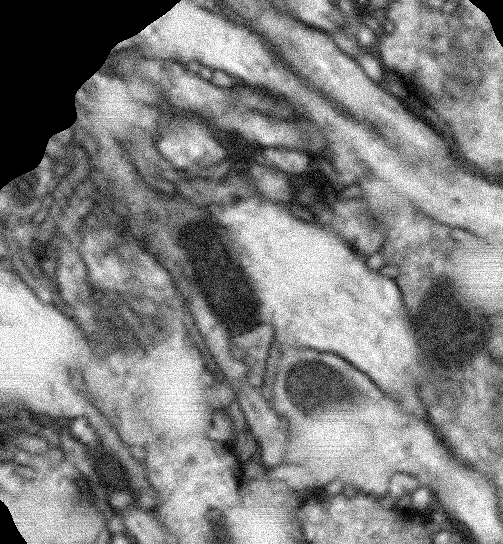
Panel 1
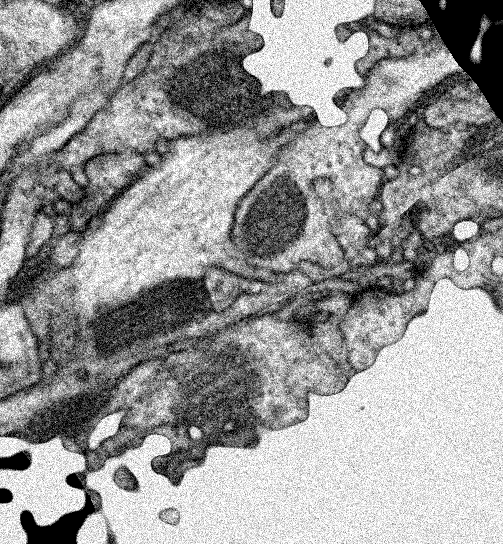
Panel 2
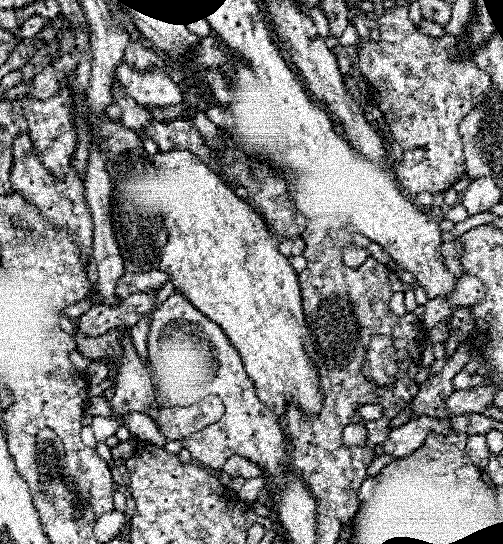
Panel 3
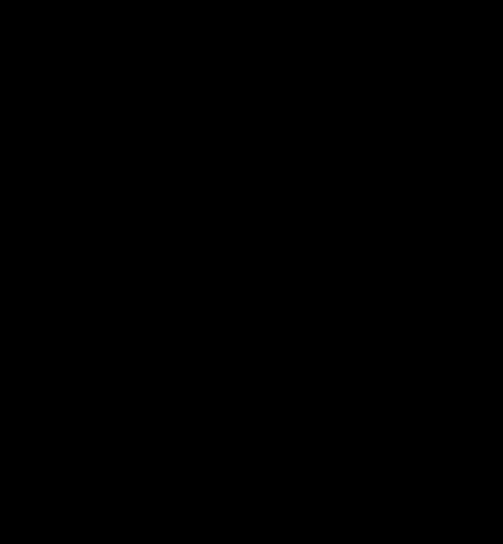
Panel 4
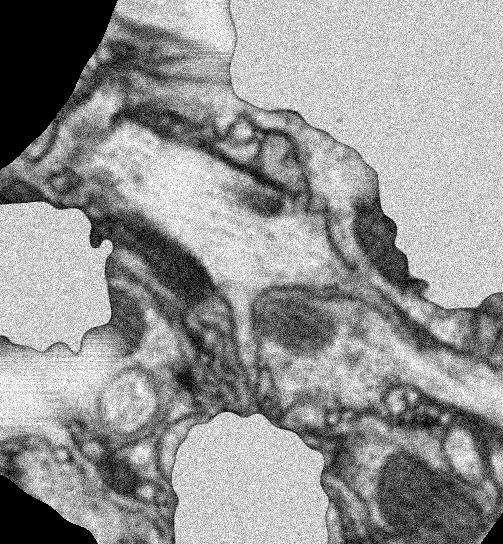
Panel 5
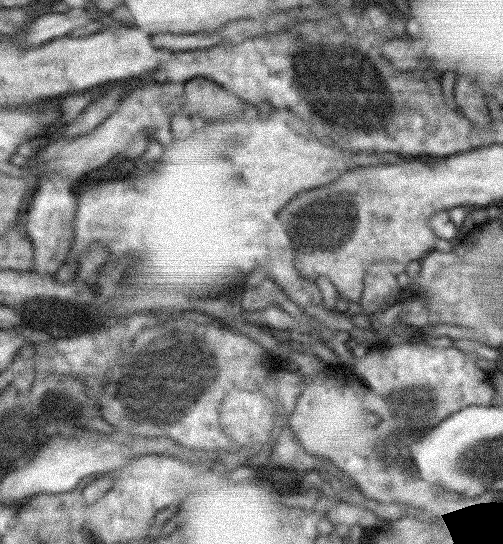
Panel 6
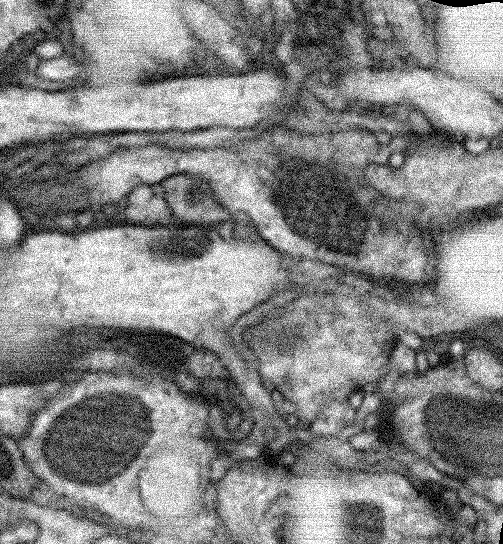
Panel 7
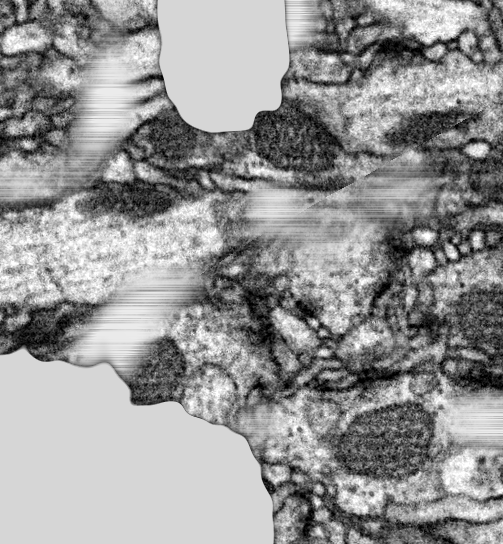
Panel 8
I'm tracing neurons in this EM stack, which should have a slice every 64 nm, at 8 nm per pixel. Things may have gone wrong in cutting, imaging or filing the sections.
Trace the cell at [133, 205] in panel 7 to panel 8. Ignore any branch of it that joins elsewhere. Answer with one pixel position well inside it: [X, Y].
[120, 169]

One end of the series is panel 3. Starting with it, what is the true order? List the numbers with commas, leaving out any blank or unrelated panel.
3, 1, 2, 6, 5, 7, 8

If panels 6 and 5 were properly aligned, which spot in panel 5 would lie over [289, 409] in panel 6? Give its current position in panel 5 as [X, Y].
[168, 421]

